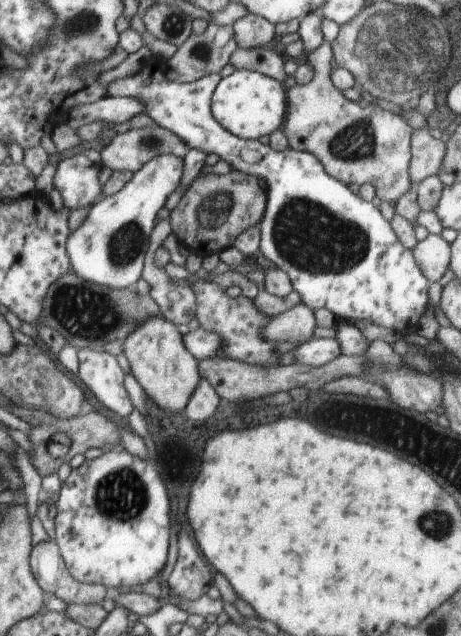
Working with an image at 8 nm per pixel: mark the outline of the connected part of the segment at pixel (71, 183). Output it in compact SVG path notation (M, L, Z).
M84 152L58 163L53 186L60 191L63 204L70 211L94 205L103 198L99 170L100 166L88 159Z

